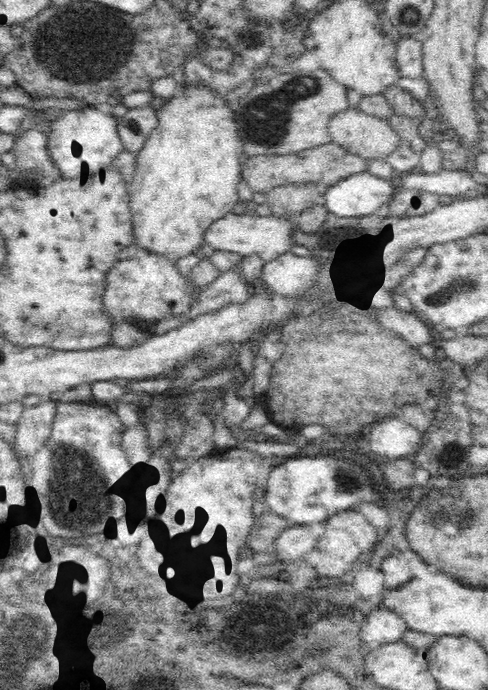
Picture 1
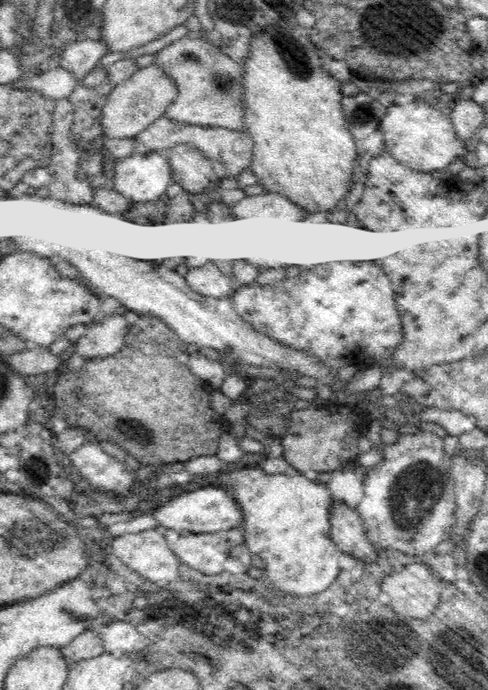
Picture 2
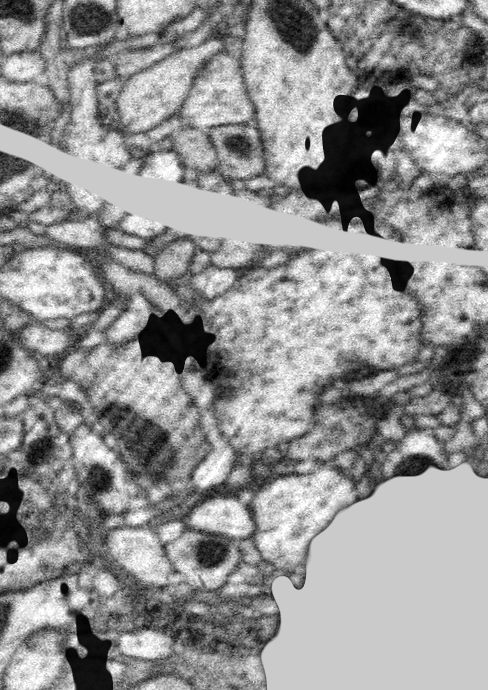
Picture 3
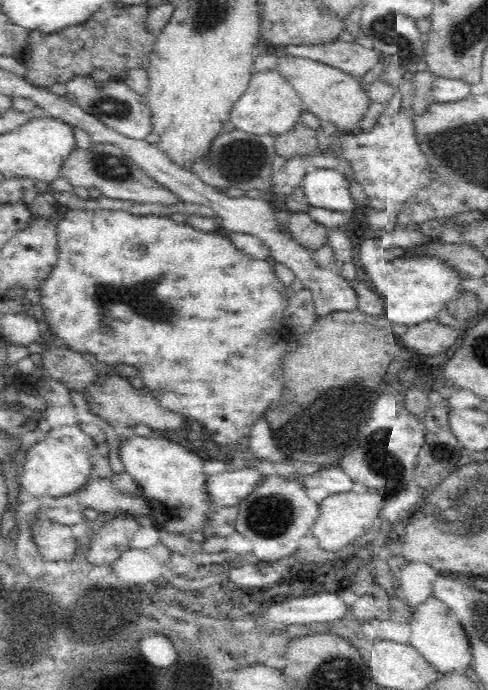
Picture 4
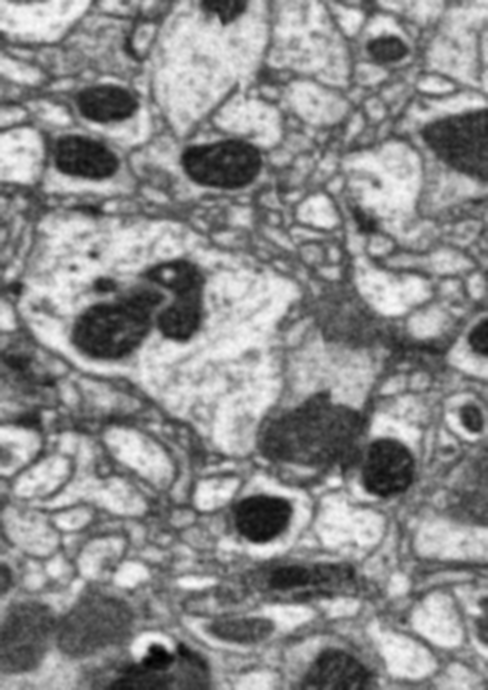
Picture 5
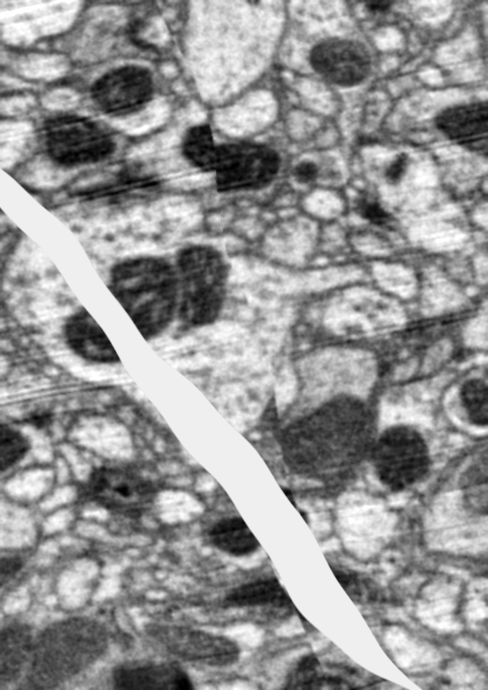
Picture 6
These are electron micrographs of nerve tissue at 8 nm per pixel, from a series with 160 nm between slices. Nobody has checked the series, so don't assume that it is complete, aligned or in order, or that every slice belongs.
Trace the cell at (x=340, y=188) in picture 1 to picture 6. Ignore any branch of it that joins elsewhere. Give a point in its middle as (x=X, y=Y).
(x=323, y=204)

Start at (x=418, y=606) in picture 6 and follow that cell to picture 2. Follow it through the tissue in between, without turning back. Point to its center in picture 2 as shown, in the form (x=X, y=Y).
(x=34, y=681)

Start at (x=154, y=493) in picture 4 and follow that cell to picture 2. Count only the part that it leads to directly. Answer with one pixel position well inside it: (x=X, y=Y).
(x=287, y=519)

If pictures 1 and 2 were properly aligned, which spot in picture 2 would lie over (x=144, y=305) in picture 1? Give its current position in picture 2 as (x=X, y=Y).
(x=345, y=322)

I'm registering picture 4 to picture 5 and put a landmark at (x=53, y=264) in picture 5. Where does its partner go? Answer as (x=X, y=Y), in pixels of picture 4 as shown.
(x=56, y=261)

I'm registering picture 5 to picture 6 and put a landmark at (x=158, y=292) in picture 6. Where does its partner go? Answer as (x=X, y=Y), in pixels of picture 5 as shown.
(x=148, y=305)

